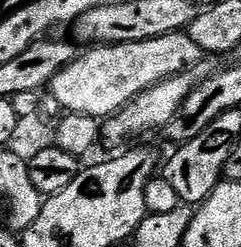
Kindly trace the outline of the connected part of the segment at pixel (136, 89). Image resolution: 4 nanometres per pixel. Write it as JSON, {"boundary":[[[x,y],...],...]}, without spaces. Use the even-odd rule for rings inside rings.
{"boundary":[[[187,32],[159,36],[155,40],[99,44],[88,50],[91,51],[82,53],[71,64],[67,64],[67,68],[59,71],[47,90],[53,93],[62,111],[98,120],[113,117],[128,102],[135,100],[135,96],[163,80],[192,71],[192,66],[203,61],[199,44],[195,44]]]}

